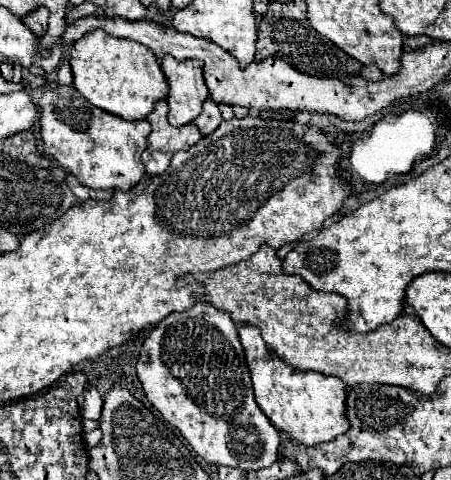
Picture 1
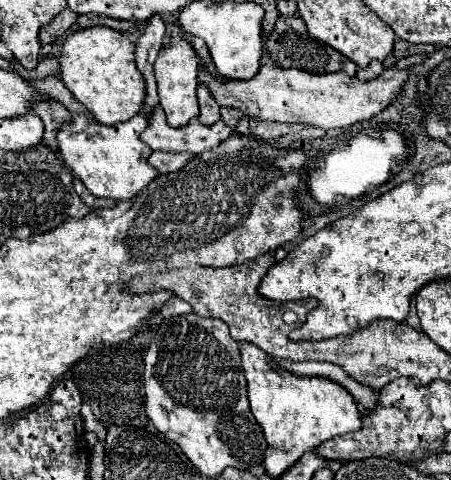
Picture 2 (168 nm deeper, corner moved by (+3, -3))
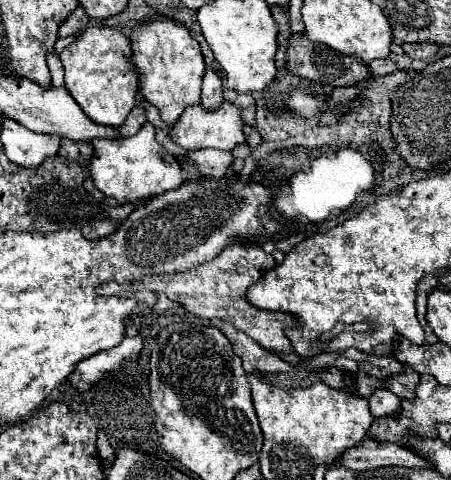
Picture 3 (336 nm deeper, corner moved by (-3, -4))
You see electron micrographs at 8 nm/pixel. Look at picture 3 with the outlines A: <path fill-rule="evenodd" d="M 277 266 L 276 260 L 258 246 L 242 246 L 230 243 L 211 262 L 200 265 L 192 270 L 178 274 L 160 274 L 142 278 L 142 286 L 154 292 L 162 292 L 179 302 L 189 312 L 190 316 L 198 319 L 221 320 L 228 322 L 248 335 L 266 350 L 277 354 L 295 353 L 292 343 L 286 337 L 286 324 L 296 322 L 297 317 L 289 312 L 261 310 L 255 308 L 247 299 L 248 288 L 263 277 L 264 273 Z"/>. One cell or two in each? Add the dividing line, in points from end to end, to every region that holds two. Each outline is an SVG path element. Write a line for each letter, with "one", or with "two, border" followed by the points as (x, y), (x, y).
A: one

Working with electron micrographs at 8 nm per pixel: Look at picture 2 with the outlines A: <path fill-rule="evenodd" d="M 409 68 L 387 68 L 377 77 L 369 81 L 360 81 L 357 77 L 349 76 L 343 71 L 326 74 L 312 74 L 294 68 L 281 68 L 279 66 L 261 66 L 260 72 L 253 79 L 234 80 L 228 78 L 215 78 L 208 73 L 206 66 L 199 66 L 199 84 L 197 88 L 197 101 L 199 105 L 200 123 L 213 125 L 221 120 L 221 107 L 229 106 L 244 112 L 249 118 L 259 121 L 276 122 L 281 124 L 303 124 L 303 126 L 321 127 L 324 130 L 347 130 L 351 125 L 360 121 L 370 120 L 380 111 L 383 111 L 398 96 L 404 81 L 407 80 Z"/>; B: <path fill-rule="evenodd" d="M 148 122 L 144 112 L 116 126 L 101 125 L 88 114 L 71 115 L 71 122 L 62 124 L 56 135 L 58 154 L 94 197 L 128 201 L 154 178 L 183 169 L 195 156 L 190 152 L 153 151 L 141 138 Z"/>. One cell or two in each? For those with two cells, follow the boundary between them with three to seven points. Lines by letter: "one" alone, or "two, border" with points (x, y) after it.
A: two, border (199, 83), (201, 82), (206, 86), (211, 92), (213, 99), (221, 106)
B: two, border (153, 151), (148, 161), (161, 173)

